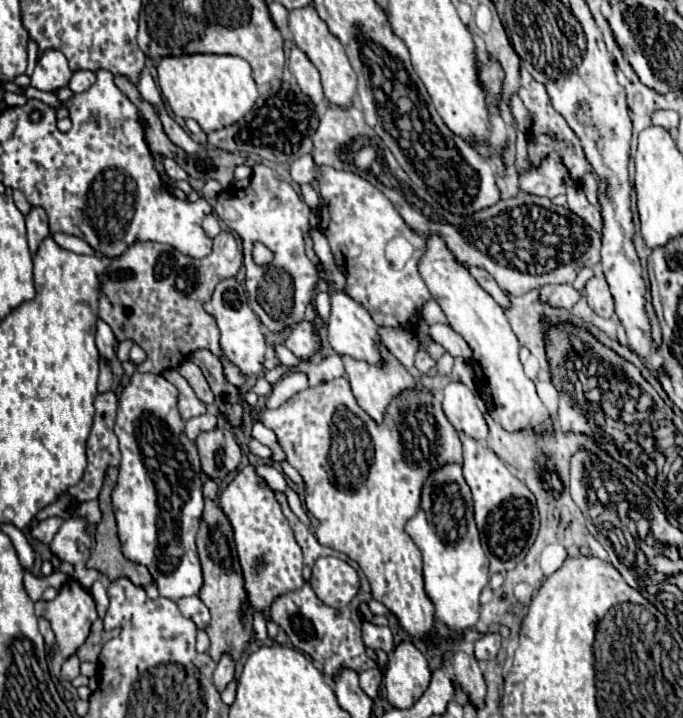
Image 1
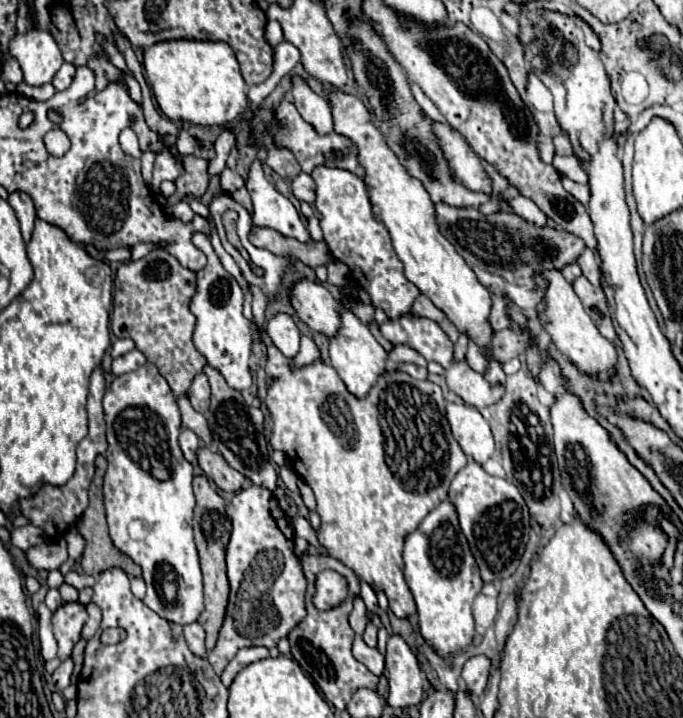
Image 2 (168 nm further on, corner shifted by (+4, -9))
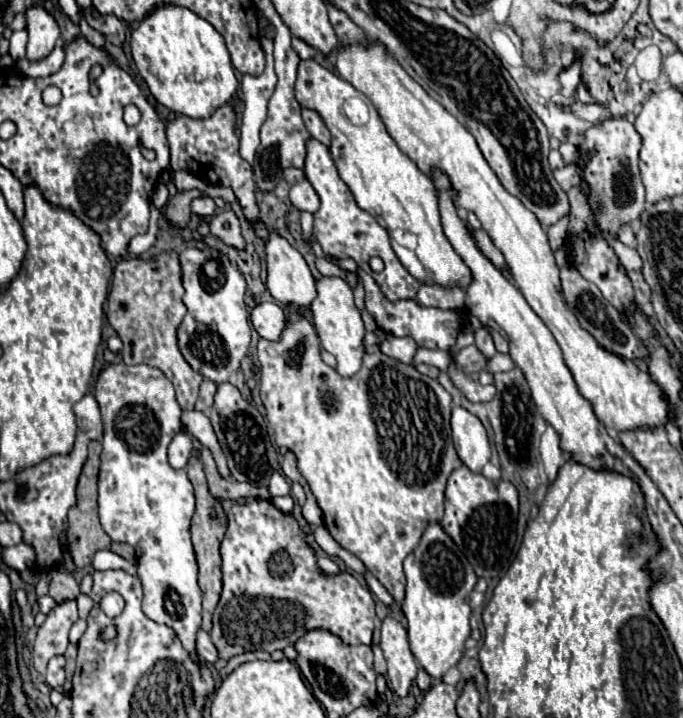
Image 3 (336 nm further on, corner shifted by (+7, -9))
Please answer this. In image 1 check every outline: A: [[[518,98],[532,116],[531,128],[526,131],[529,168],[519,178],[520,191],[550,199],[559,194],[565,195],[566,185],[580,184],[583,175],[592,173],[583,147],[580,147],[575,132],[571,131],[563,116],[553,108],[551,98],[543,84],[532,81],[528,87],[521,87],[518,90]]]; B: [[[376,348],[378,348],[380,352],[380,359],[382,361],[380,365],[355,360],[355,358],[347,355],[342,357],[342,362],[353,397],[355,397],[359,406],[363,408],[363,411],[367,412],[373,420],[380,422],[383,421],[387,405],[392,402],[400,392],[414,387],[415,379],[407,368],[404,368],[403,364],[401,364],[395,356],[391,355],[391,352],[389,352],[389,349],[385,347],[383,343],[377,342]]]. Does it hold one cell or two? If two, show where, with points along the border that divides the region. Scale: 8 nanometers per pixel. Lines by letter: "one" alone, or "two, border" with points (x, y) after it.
A: one
B: one

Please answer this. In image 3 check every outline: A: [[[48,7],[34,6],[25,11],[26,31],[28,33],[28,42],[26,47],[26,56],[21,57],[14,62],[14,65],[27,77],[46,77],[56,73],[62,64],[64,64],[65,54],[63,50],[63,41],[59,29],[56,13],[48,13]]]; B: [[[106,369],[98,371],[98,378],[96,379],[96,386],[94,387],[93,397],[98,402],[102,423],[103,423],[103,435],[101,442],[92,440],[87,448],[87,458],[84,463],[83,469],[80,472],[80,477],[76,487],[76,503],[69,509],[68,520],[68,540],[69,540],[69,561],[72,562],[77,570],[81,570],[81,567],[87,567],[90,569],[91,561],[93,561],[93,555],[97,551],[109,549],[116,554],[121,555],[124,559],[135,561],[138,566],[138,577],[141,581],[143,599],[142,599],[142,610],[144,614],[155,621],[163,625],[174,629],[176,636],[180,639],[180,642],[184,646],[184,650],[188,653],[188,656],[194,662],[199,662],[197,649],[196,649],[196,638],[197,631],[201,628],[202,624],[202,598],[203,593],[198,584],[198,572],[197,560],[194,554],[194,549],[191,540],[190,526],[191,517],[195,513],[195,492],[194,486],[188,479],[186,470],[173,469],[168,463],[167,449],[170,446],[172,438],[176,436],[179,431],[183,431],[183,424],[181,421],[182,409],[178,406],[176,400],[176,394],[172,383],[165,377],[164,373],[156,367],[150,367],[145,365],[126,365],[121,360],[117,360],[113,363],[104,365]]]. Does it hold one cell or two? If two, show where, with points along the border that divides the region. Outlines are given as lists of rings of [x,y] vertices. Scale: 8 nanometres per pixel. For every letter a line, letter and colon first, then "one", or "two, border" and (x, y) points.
A: two, border (59, 38), (46, 56), (37, 60), (30, 60), (26, 55)
B: two, border (101, 442), (96, 481), (99, 523), (114, 541), (124, 542), (134, 549), (135, 560)

